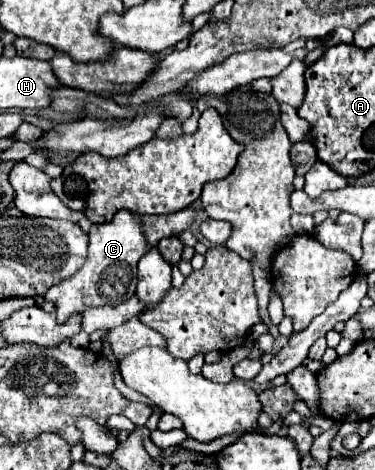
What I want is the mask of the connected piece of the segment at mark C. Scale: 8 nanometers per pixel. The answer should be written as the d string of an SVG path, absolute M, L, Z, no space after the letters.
M120 210L110 222L94 224L88 232L88 260L86 264L70 278L46 292L46 300L54 302L58 324L66 322L72 314L82 314L84 308L92 306L118 306L134 296L136 290L136 264L144 252L148 252L148 242L144 240L140 216Z

